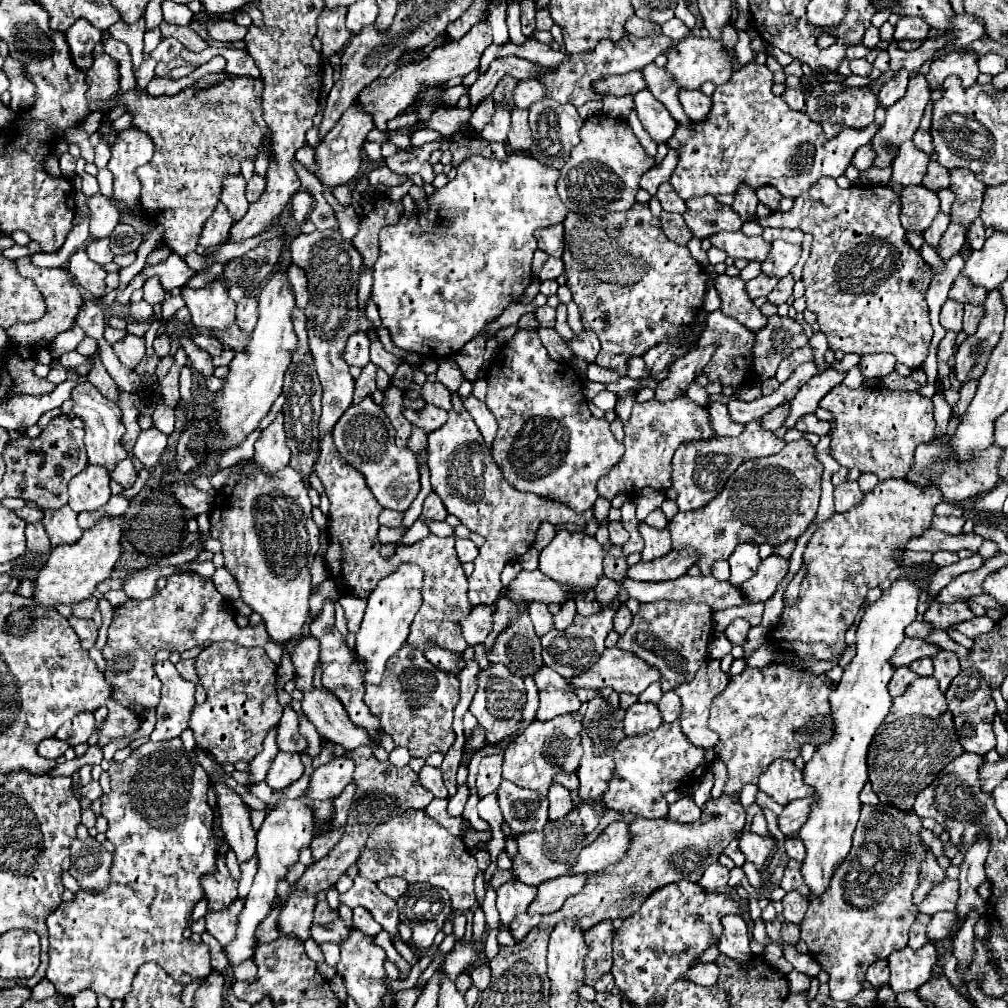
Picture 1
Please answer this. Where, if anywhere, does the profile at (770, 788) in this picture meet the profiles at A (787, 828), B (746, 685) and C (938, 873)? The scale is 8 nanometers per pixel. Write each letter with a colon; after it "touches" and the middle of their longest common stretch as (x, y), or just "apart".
A: touches (797, 799)
B: touches (770, 764)
C: apart

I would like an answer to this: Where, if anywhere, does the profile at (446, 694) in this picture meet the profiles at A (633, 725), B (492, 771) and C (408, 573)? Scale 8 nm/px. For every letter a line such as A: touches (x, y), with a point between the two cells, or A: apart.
A: apart
B: apart
C: touches (385, 667)

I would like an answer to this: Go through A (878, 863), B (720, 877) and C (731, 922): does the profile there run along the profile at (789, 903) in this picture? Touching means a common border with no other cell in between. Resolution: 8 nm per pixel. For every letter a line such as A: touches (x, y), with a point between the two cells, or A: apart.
A: touches (805, 912)
B: apart
C: apart

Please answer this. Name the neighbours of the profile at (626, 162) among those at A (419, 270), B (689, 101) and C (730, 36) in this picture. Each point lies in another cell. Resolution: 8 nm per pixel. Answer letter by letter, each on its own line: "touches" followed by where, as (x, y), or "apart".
A: touches (558, 193)
B: apart
C: apart

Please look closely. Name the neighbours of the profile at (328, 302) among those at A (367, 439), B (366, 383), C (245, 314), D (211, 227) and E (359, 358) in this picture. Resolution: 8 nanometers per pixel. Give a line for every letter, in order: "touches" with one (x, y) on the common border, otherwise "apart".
A: touches (340, 417)
B: touches (353, 392)
C: apart
D: apart
E: touches (346, 342)

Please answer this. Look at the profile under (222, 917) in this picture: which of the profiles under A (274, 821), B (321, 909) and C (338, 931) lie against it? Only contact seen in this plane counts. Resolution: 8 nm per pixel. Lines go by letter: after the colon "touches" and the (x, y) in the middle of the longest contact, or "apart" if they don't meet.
A: touches (237, 923)
B: apart
C: apart

